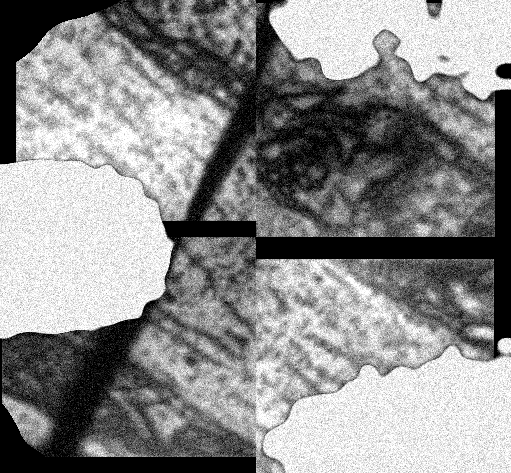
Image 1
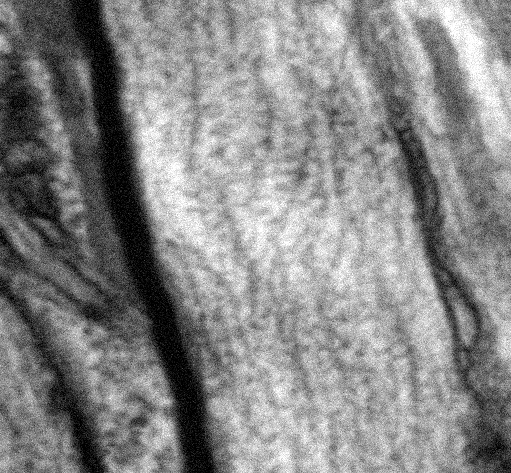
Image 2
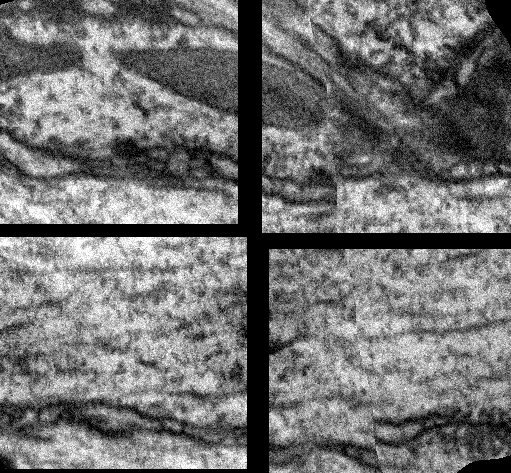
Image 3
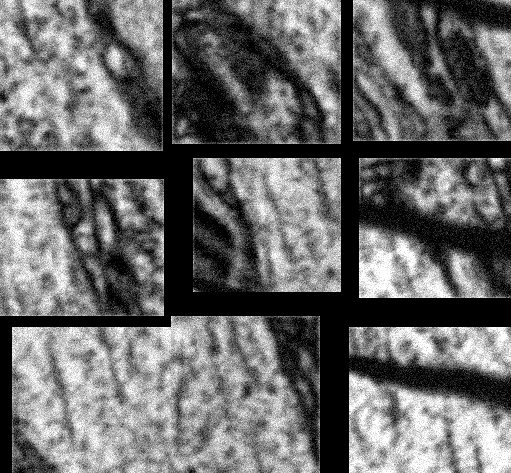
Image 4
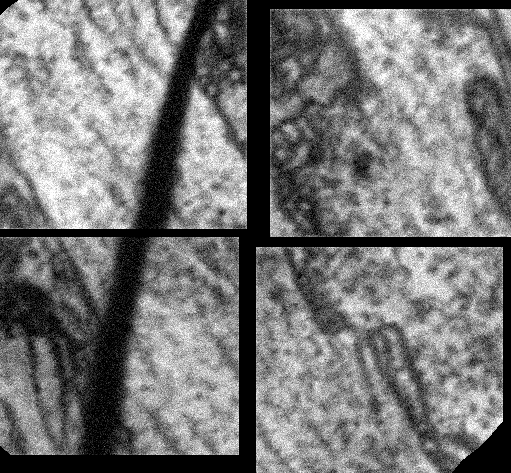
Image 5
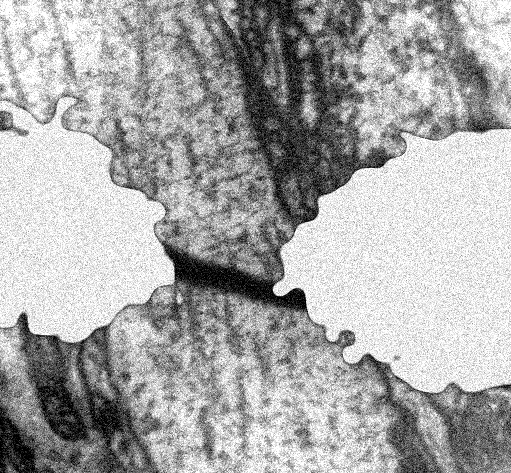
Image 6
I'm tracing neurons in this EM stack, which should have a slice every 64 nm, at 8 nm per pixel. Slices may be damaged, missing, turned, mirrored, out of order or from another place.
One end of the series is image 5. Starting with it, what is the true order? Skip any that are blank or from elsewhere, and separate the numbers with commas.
5, 1, 4, 6, 2, 3

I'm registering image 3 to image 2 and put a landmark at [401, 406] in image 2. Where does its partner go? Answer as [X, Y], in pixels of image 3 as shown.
[463, 358]

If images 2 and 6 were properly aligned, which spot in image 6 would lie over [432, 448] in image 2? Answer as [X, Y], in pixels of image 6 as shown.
[25, 39]

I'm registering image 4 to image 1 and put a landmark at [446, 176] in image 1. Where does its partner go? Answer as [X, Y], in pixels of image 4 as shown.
[470, 179]

